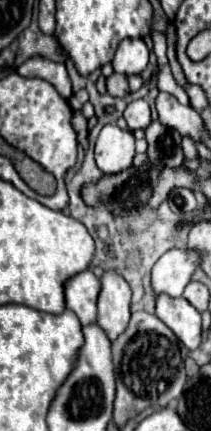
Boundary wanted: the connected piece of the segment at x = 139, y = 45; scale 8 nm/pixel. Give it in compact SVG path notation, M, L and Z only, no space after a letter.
M140 37L124 39L118 45L118 51L112 59L112 65L114 65L116 73L124 73L124 75L142 73L148 65L148 47L146 47L146 43Z

